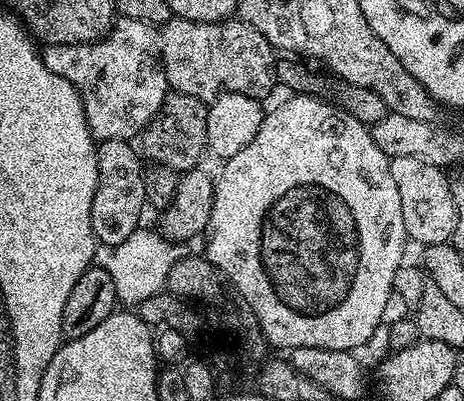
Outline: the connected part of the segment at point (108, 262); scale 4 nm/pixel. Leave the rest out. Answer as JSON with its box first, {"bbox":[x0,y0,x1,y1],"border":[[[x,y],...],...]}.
{"bbox":[95,227,181,307],"border":[[[141,227],[134,231],[134,235],[130,235],[130,239],[122,239],[122,243],[100,245],[97,248],[95,264],[104,269],[110,279],[114,279],[116,299],[121,306],[138,307],[146,299],[165,292],[170,271],[180,261],[181,246],[168,240],[155,228],[152,229]]]}

